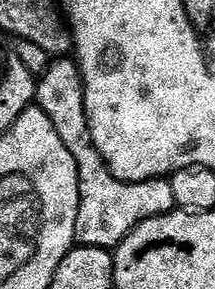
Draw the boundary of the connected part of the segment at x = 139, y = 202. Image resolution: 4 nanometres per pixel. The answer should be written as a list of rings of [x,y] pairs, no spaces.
[[[56,57],[49,62],[46,73],[39,76],[34,103],[42,109],[42,113],[46,113],[46,117],[50,117],[50,121],[54,121],[54,129],[58,129],[62,145],[70,149],[70,157],[74,157],[74,165],[78,165],[80,204],[76,241],[79,246],[115,249],[142,221],[177,210],[174,189],[167,178],[127,183],[118,181],[118,177],[110,173],[92,140],[86,117],[84,82],[75,58]]]

